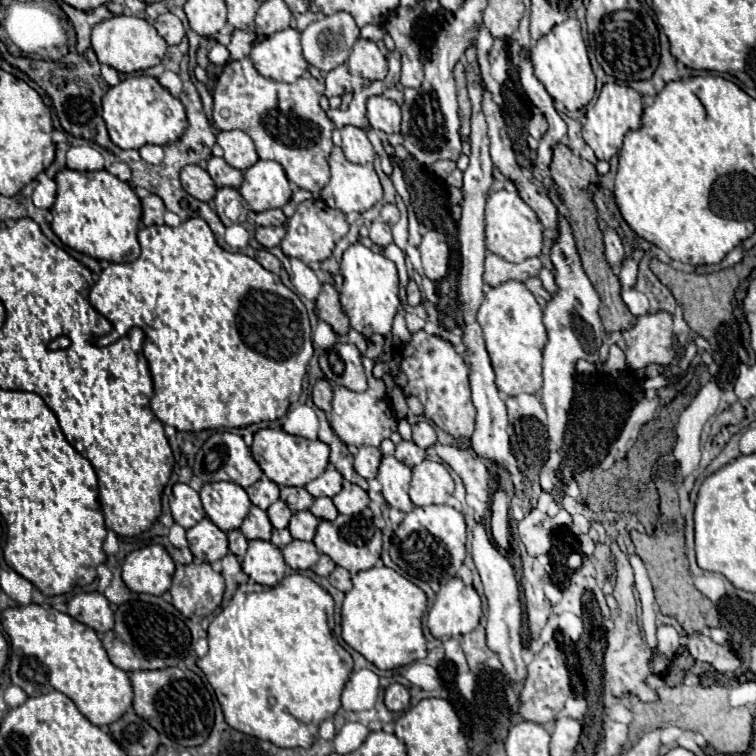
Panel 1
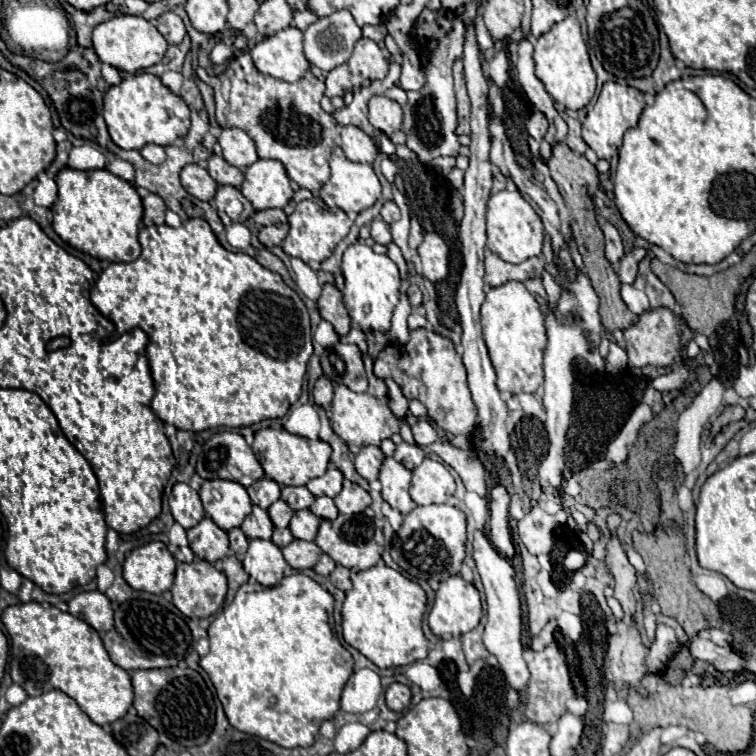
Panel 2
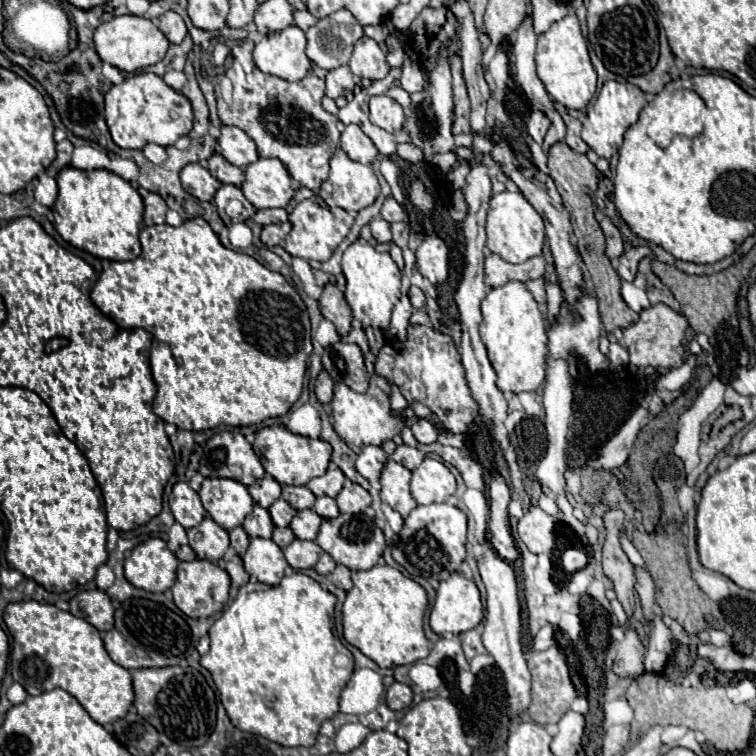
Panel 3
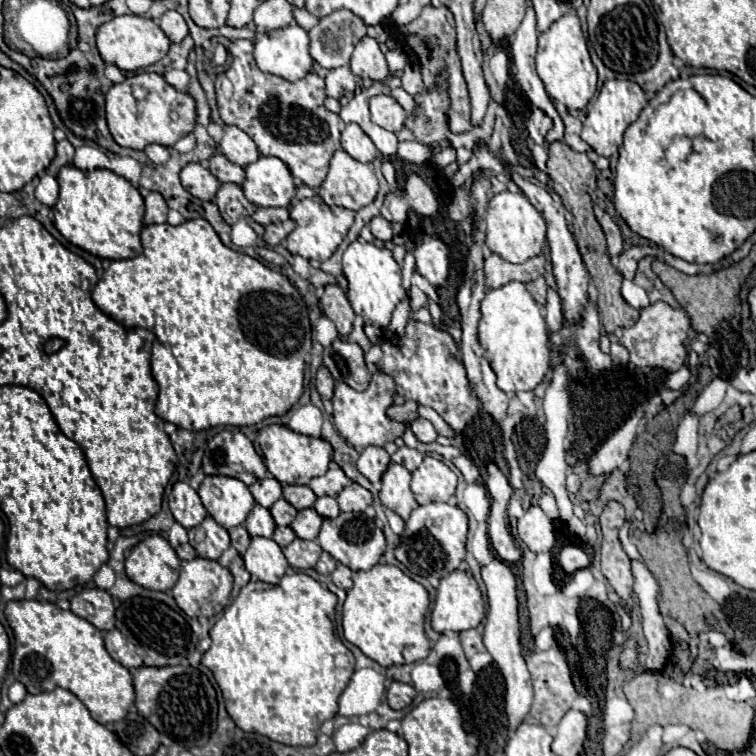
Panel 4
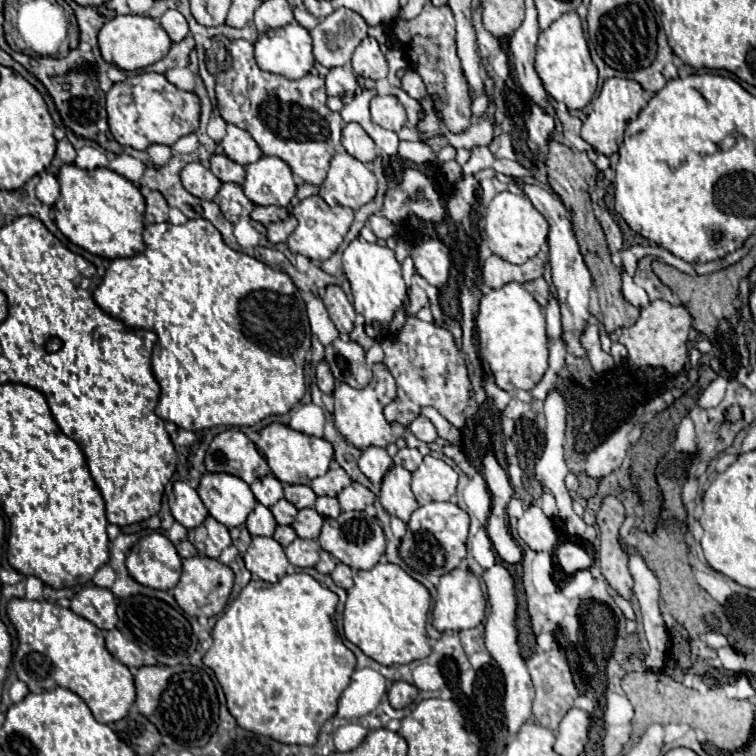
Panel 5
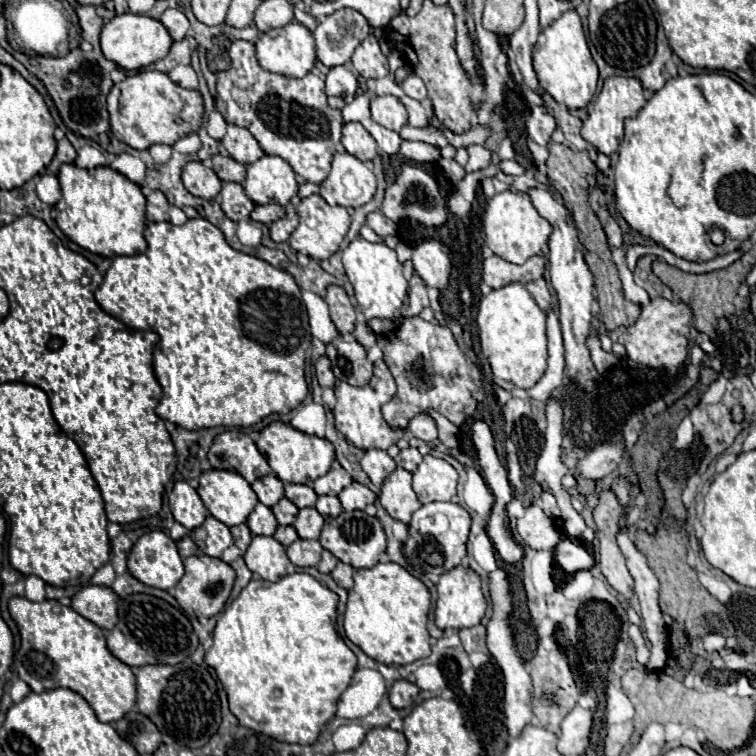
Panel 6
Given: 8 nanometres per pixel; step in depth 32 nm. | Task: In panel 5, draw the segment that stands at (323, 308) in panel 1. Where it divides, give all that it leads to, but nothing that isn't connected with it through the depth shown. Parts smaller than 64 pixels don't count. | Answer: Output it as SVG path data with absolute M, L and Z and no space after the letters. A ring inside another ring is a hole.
M326 286L326 292L322 296L322 302L324 302L326 310L328 310L330 320L336 324L338 332L342 336L350 334L352 328L354 328L356 312L354 312L348 296L344 294L344 290L340 286Z

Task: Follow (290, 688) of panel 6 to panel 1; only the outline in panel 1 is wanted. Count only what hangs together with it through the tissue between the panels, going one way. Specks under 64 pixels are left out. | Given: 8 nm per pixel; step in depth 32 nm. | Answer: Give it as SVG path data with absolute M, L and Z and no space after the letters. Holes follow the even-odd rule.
M290 574L286 576L280 584L276 586L267 587L257 583L246 583L242 586L238 586L236 594L232 596L230 604L210 622L208 626L208 654L204 658L198 660L198 668L206 674L210 686L214 688L214 694L222 706L222 714L224 714L224 720L238 732L242 734L248 734L248 736L256 736L260 740L268 740L280 748L310 748L316 734L318 734L318 726L322 720L326 718L332 718L336 714L336 710L340 708L340 694L342 694L342 688L352 672L352 656L338 644L338 640L332 636L330 628L328 628L328 618L326 618L326 606L328 604L334 604L332 596L322 590L314 580L310 580L308 576L304 574Z

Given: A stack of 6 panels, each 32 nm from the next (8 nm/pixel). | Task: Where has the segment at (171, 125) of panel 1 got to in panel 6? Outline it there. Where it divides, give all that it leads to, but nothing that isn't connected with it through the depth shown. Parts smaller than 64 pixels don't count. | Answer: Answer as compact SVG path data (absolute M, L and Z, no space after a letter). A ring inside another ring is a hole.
M142 70L112 86L108 94L108 114L110 128L120 142L136 150L146 150L152 144L172 146L176 140L196 132L202 124L204 106L202 96L196 90L186 90L172 84L164 72Z

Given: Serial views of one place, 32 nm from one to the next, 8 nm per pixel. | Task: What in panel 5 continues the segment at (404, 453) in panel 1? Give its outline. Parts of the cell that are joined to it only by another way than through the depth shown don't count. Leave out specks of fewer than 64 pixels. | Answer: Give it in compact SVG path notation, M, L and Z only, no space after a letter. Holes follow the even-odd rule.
M402 448L402 450L396 452L396 456L392 460L394 460L394 464L400 464L406 470L414 472L422 462L422 454L416 448Z

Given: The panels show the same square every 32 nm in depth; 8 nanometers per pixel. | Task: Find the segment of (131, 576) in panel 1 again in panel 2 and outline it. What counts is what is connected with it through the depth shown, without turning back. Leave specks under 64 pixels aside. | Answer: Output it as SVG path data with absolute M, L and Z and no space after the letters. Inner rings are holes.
M150 542L132 550L124 560L124 580L130 588L164 594L174 580L176 562L162 542Z

